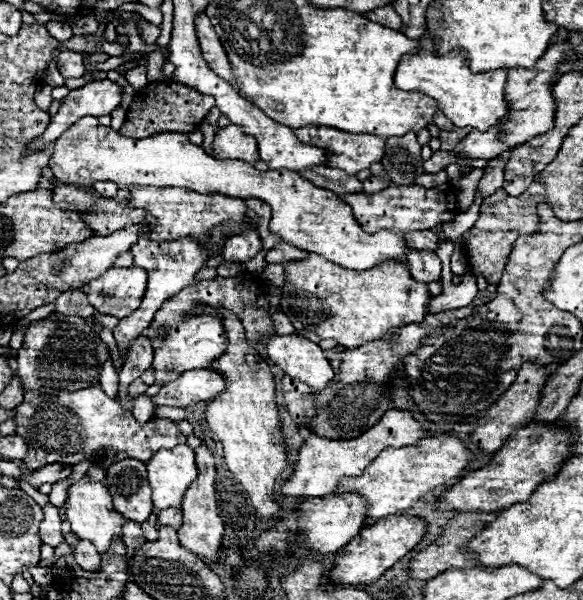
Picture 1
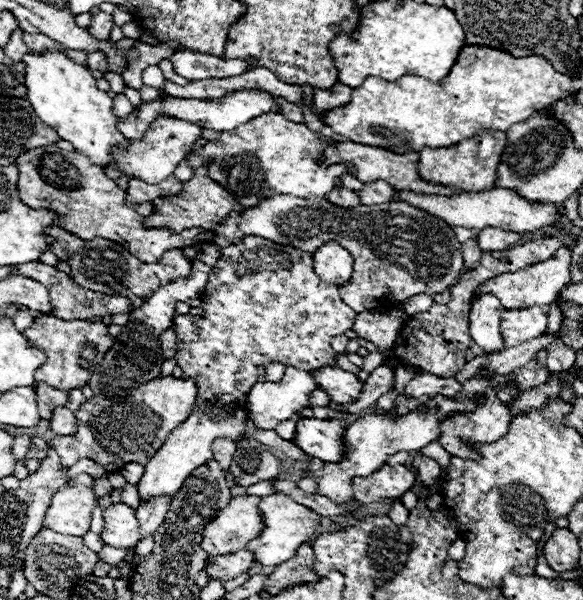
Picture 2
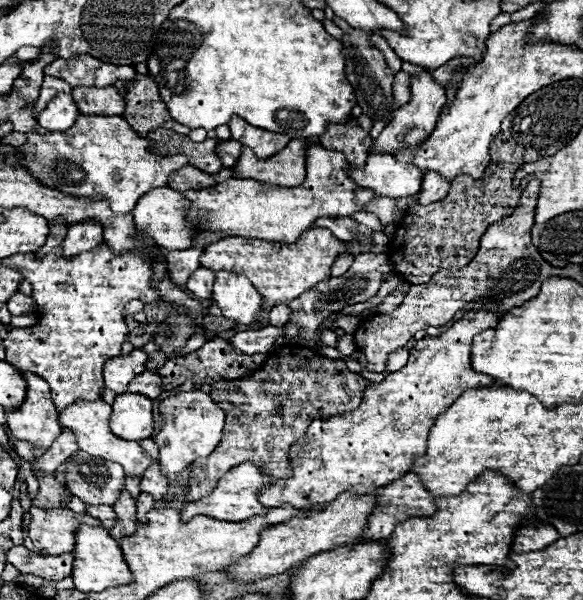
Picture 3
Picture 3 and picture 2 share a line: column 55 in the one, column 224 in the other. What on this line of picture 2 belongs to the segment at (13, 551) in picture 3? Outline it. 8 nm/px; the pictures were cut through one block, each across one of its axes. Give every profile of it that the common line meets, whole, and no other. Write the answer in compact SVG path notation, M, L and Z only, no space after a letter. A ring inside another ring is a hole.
M250 550L228 554L228 556L216 556L214 564L208 566L208 574L210 578L226 582L236 578L242 572L248 572L254 564L256 564L256 558L254 558L254 552Z

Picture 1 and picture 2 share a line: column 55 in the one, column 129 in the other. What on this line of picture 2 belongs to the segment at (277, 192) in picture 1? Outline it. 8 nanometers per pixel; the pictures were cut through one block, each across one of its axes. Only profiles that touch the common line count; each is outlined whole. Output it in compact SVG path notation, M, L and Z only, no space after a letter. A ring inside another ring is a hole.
M160 116L148 128L146 136L140 142L130 142L130 148L116 150L116 168L128 174L130 178L144 180L148 184L158 184L172 176L176 166L190 154L192 144L202 136L202 128L198 124L188 124L186 120L172 120L172 116Z

